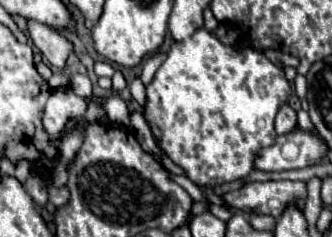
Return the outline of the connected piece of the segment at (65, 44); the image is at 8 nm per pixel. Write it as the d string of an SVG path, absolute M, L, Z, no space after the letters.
M28 22L28 36L52 68L62 70L66 66L66 58L72 52L72 44L64 36L40 22Z

